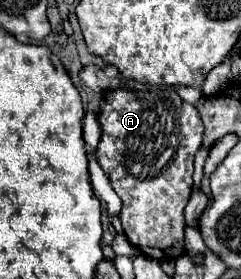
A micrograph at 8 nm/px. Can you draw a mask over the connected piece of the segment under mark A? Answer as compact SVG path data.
M172 86L150 92L110 90L102 96L98 122L102 128L102 138L96 148L96 160L108 174L114 192L122 198L120 220L128 242L154 260L180 258L184 254L184 208L192 194L194 154L200 148L204 136L204 124L196 114L196 108L186 104Z

